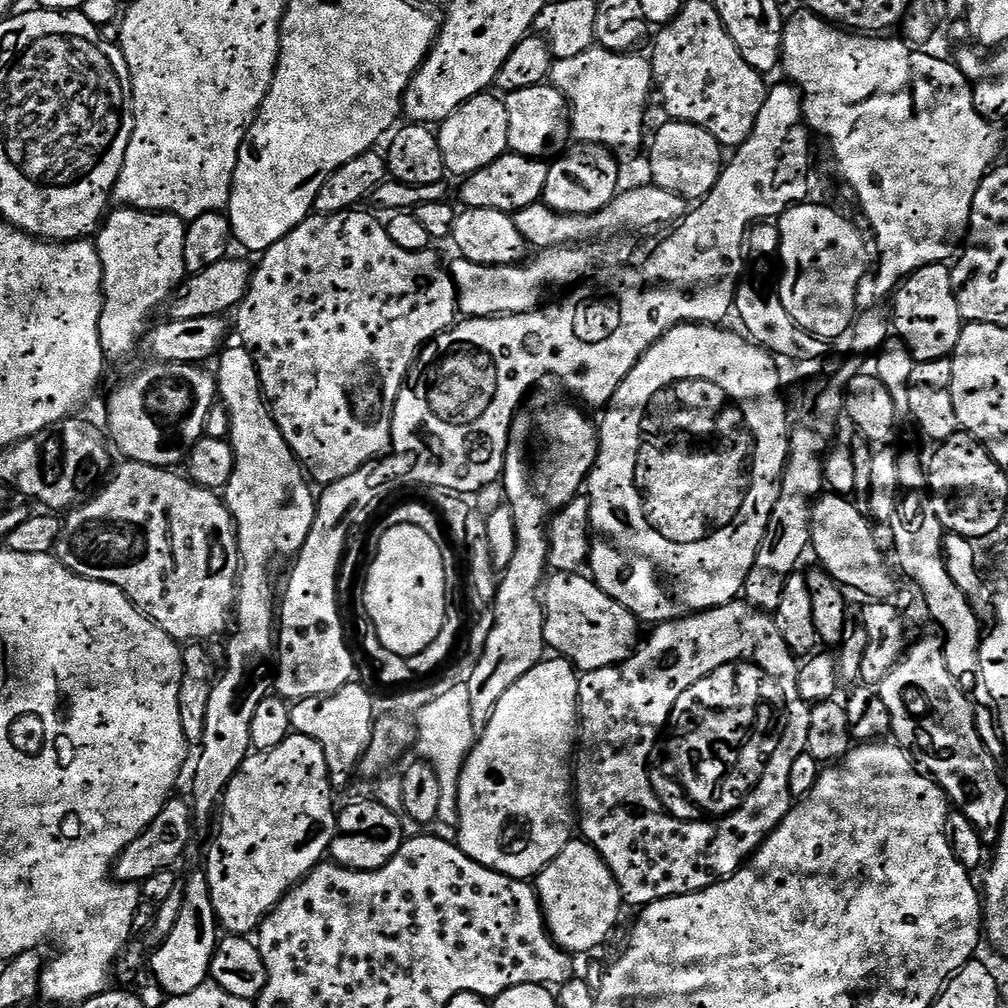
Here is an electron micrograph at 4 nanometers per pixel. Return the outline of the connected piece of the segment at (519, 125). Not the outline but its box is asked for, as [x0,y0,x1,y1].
[503,82,572,161]

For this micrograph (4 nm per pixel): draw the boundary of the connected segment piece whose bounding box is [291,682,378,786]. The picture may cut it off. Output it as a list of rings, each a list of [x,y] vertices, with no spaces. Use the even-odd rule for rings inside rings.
[[[353,682],[329,696],[306,698],[291,705],[292,732],[298,736],[314,738],[314,742],[322,746],[322,754],[326,754],[328,779],[336,786],[346,783],[352,772],[354,776],[359,769],[360,759],[364,756],[372,728],[378,719],[378,711],[372,705],[372,696],[367,692],[369,689],[361,684]]]

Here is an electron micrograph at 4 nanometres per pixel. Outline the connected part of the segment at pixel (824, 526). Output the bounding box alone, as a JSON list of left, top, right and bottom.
[810,494,896,602]

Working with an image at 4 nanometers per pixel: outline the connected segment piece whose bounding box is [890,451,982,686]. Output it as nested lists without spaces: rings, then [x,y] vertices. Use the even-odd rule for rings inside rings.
[[[901,451],[898,455],[898,482],[907,495],[901,499],[890,525],[892,540],[896,543],[896,560],[900,568],[916,583],[918,591],[924,595],[928,616],[941,628],[944,641],[946,670],[962,686],[977,683],[980,670],[980,642],[982,625],[974,616],[966,595],[958,590],[947,573],[944,561],[943,542],[946,529],[936,513],[935,503],[926,488],[926,468],[912,452]],[[920,491],[924,492],[920,492]],[[908,492],[912,492],[908,496]]]

